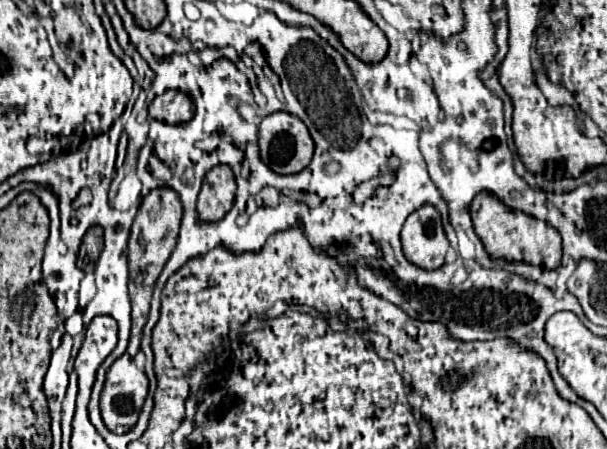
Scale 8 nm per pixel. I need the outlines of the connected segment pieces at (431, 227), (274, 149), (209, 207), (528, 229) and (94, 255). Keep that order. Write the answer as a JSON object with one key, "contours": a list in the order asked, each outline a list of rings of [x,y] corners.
{"contours":[[[[423,206],[413,212],[401,230],[401,244],[411,264],[423,270],[437,270],[443,266],[449,240],[443,232],[439,212],[433,206]]],[[[275,112],[261,120],[259,124],[259,154],[261,162],[269,166],[277,174],[297,174],[309,166],[313,158],[313,140],[305,128],[305,124],[287,112]]],[[[215,166],[207,172],[199,198],[197,198],[197,214],[201,222],[219,222],[235,200],[235,178],[229,166]]],[[[481,192],[471,202],[471,218],[475,234],[481,238],[491,258],[507,262],[527,262],[531,266],[541,266],[547,270],[555,270],[561,266],[561,236],[549,224],[535,220],[519,210],[507,208],[503,202],[487,192]]],[[[93,226],[91,230],[87,230],[87,234],[81,242],[81,248],[79,248],[79,254],[77,254],[77,266],[85,274],[91,274],[101,250],[103,250],[103,228]]]]}

